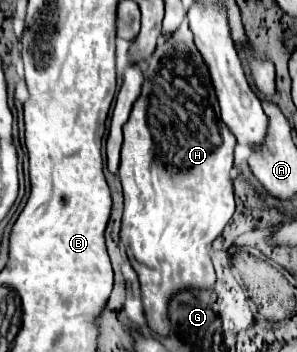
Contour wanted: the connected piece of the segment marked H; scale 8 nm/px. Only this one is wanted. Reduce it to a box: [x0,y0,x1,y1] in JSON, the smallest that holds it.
[118,23,236,335]

